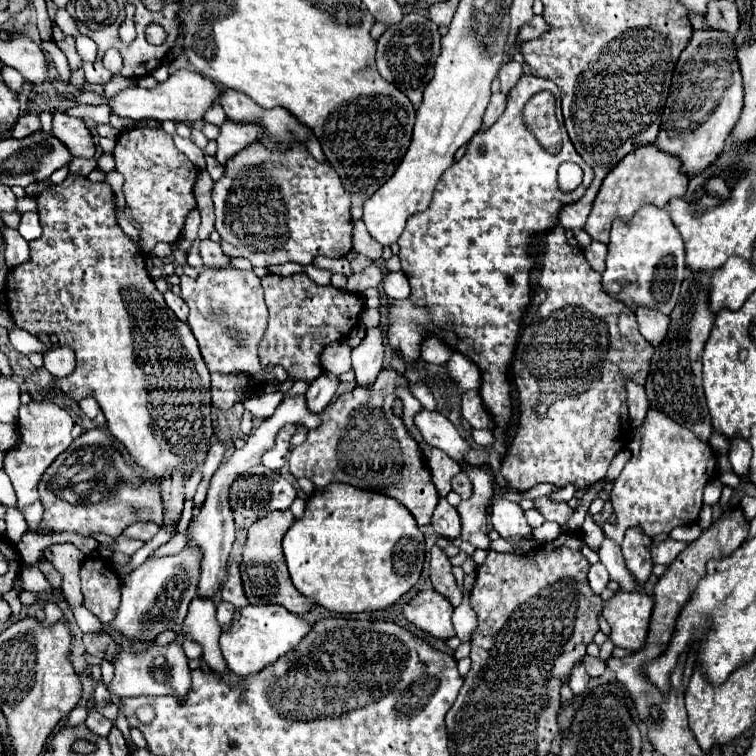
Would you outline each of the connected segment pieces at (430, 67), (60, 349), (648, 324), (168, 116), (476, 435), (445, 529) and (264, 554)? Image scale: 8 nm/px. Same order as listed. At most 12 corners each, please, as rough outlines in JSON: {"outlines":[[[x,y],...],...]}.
{"outlines":[[[405,14],[377,44],[377,70],[417,108],[441,34]],[[55,346],[45,354],[45,368],[57,378],[75,370],[75,352]],[[651,308],[637,314],[639,330],[659,346],[669,330],[669,316]],[[177,70],[147,90],[113,98],[83,90],[71,100],[105,104],[119,118],[199,122],[217,100],[209,78]],[[471,430],[471,440],[479,448],[493,446],[491,430]],[[439,500],[431,526],[451,542],[459,540],[459,514]],[[291,510],[247,534],[241,578],[249,604],[311,608],[291,584],[281,540]]]}

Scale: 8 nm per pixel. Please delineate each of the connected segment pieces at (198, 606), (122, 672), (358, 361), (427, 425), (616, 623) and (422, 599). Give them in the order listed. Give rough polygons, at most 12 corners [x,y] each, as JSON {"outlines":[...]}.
{"outlines":[[[213,600],[189,604],[181,638],[203,646],[209,668],[237,682],[221,652]],[[111,636],[121,696],[185,696],[187,656],[177,640]],[[367,330],[353,348],[357,386],[371,388],[383,368],[385,332]],[[421,410],[413,422],[427,444],[459,464],[471,444],[439,412]],[[615,592],[603,606],[615,646],[643,648],[653,610],[645,592]],[[435,590],[419,592],[401,614],[435,638],[455,636],[453,606]]]}

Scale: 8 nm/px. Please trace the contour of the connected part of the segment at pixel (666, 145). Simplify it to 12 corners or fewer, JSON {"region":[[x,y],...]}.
{"region":[[733,38],[681,52],[657,146],[697,176],[743,108]]}

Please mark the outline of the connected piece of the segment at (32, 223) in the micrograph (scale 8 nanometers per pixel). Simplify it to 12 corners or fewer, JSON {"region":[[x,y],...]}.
{"region":[[37,212],[21,216],[19,234],[31,242],[41,236]]}

